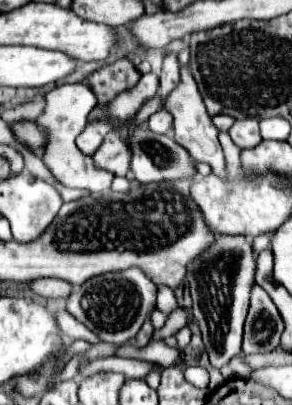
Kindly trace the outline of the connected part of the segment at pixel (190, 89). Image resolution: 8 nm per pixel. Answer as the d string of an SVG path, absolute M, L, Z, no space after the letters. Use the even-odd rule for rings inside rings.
M188 66L180 68L180 82L176 84L176 88L168 94L164 108L174 116L174 130L176 130L176 140L186 146L186 150L190 152L190 156L194 158L194 162L206 162L212 166L212 172L218 176L226 174L226 166L224 166L224 156L222 156L222 146L216 138L216 126L212 124L212 118L206 112L206 106L202 102L202 96L198 92L198 86L192 78L192 72Z

